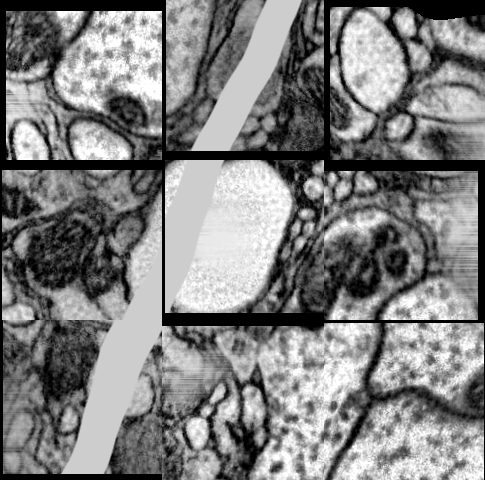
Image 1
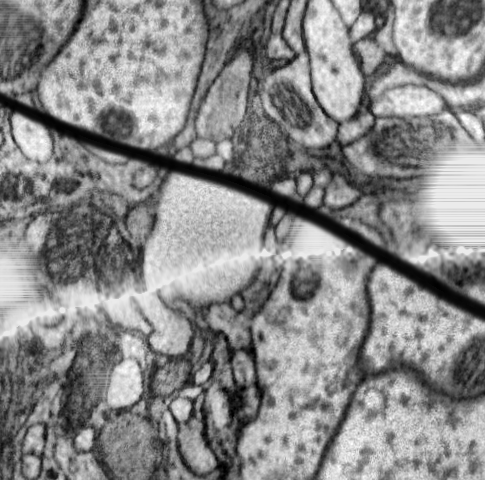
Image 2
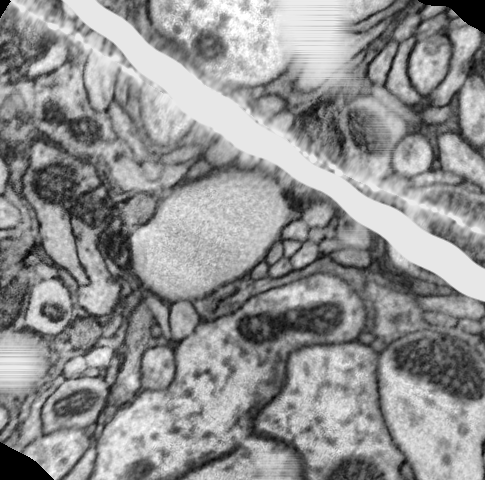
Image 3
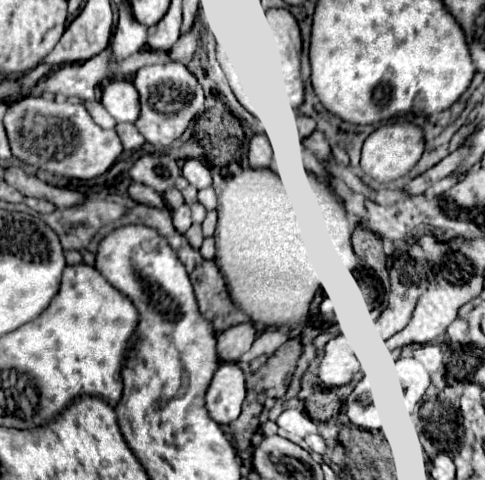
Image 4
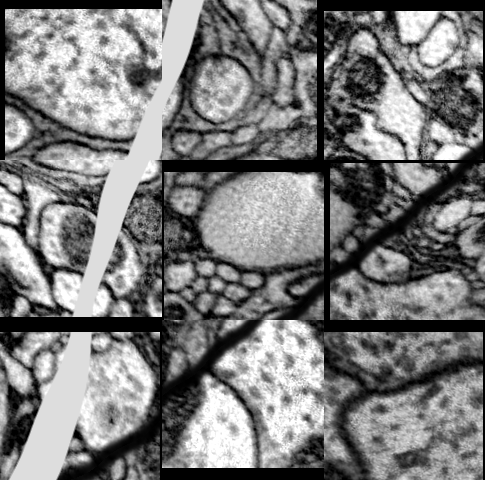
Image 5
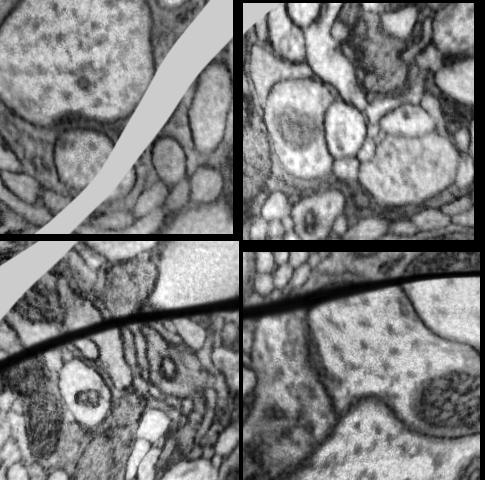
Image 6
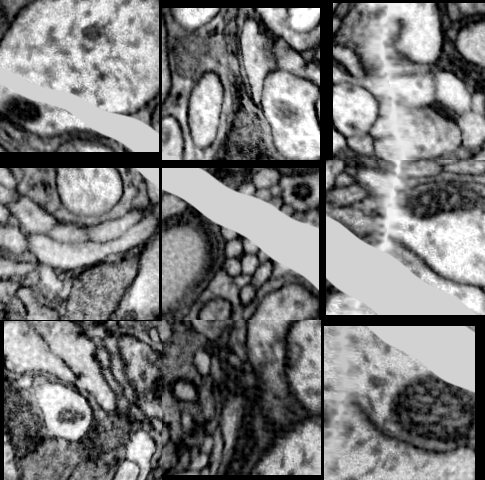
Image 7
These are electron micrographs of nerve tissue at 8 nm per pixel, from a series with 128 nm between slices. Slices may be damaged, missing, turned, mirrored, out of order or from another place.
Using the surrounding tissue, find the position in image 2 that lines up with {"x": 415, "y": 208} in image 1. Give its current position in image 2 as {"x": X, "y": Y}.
{"x": 391, "y": 207}

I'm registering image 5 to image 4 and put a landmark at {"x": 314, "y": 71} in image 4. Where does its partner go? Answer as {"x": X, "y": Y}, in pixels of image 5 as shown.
{"x": 96, "y": 143}

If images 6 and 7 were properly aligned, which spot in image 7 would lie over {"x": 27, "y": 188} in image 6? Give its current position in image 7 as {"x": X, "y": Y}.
{"x": 30, "y": 209}

